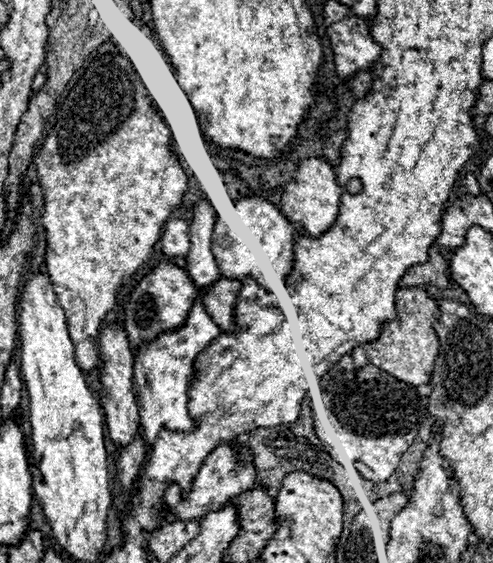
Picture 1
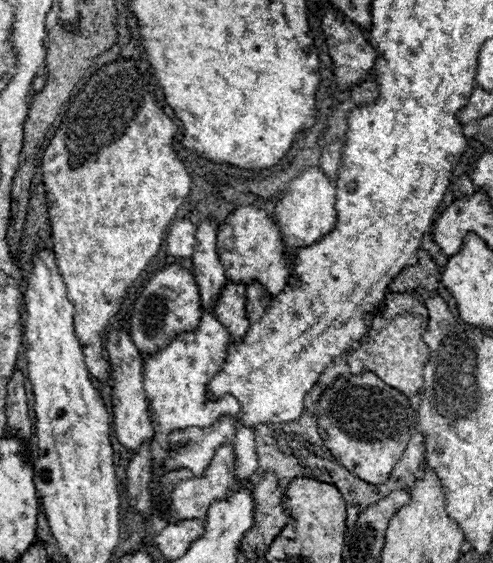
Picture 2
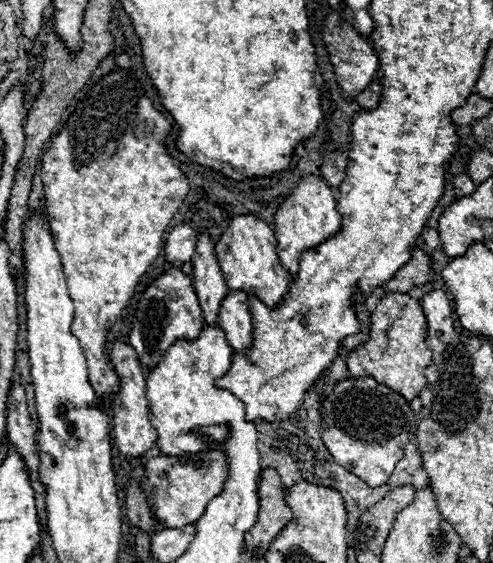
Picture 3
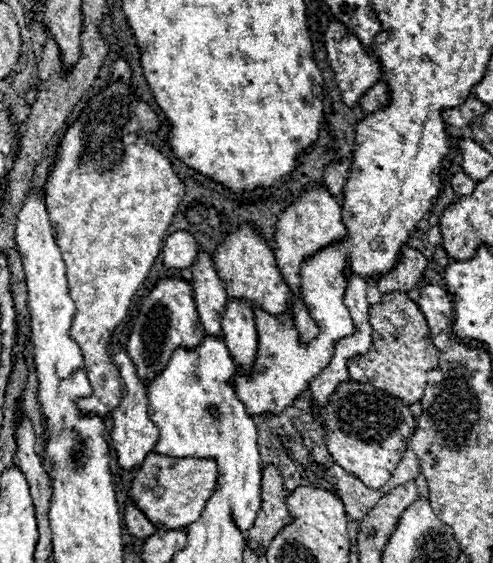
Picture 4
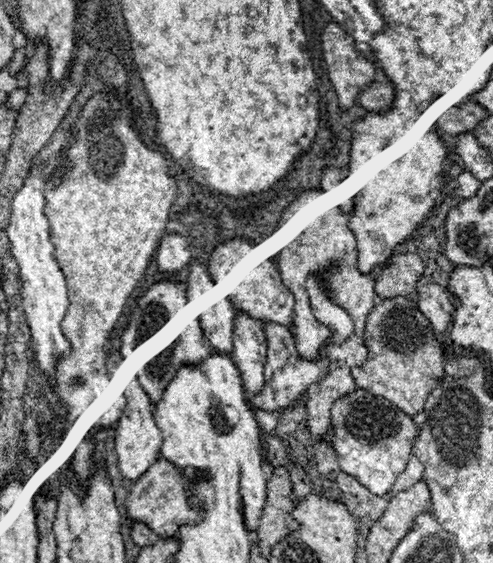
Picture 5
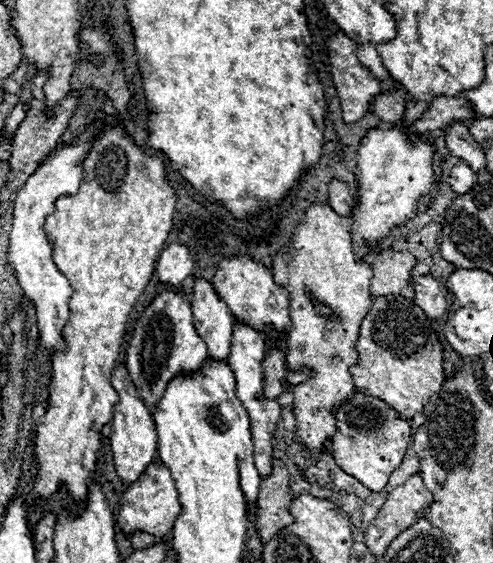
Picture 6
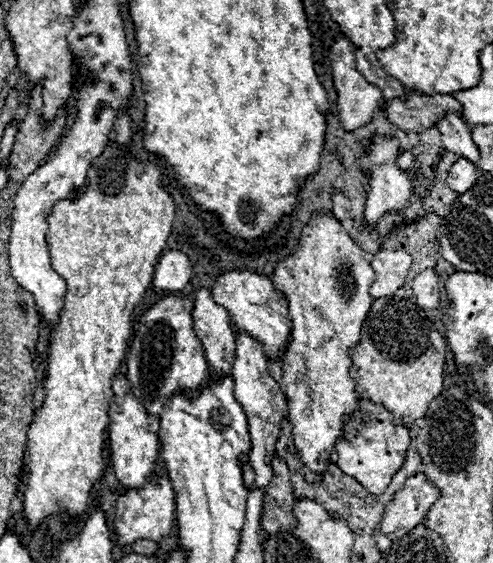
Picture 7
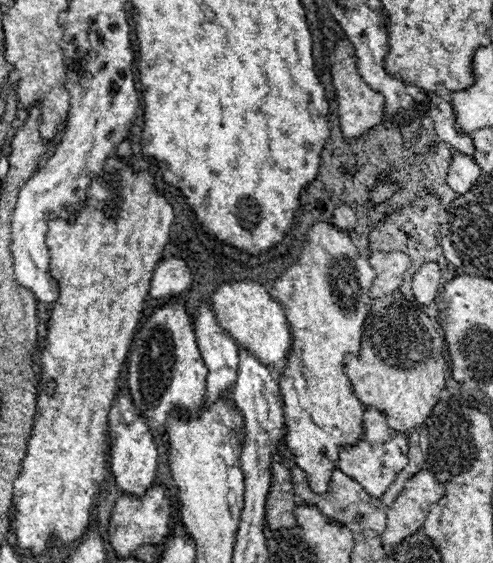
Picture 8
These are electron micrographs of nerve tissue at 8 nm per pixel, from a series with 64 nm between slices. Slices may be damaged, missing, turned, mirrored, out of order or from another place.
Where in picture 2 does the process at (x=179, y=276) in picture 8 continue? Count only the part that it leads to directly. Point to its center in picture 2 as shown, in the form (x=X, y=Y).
(x=181, y=242)

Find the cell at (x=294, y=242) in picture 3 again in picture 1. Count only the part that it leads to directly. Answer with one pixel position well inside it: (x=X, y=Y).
(x=312, y=200)

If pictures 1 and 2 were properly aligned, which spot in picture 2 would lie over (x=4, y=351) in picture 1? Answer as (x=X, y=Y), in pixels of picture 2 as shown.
(x=10, y=348)

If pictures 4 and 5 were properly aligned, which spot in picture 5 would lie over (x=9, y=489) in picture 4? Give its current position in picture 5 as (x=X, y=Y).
(x=6, y=486)

